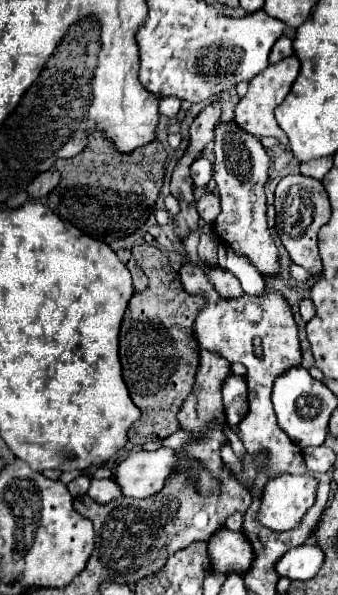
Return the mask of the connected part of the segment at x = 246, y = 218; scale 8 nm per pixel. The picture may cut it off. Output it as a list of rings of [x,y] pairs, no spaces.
[[[218,123],[214,139],[214,181],[220,193],[222,211],[214,221],[216,233],[238,253],[246,255],[264,275],[278,273],[278,249],[270,239],[266,225],[266,195],[264,183],[268,179],[270,157],[264,151],[260,139],[242,131],[238,123]]]

